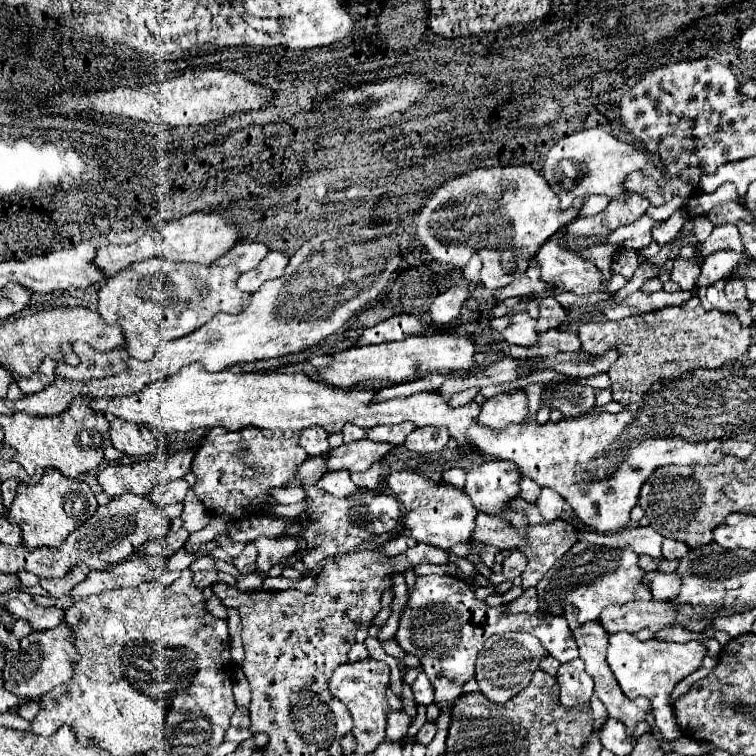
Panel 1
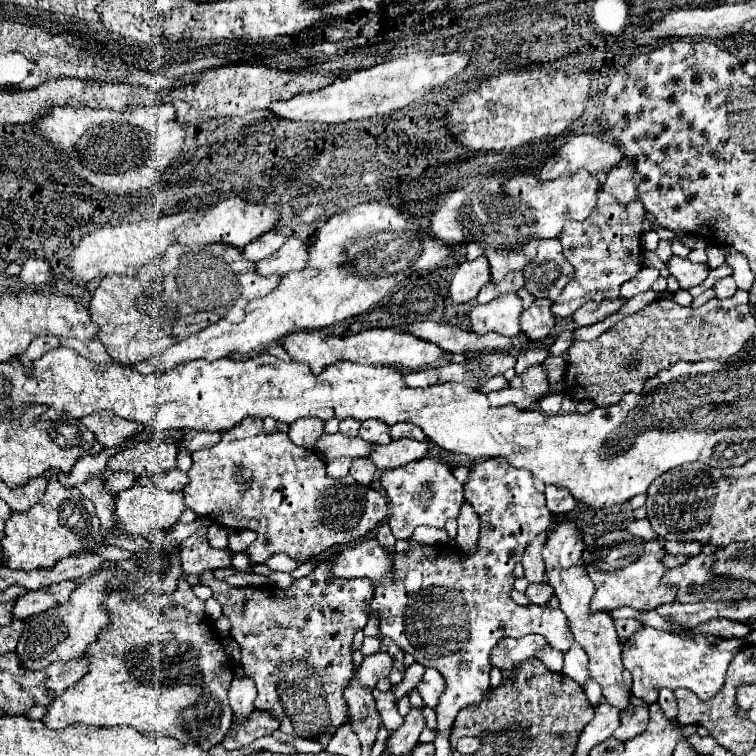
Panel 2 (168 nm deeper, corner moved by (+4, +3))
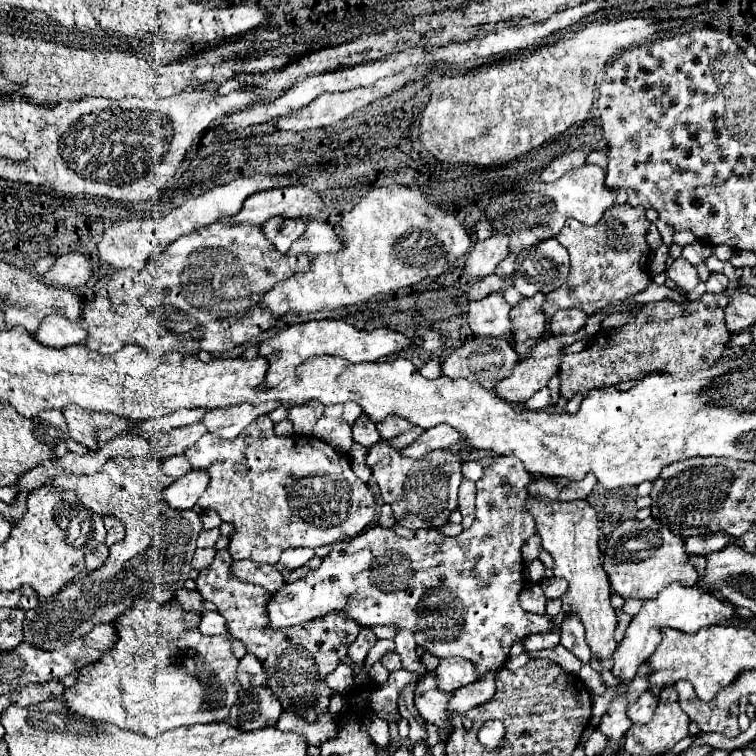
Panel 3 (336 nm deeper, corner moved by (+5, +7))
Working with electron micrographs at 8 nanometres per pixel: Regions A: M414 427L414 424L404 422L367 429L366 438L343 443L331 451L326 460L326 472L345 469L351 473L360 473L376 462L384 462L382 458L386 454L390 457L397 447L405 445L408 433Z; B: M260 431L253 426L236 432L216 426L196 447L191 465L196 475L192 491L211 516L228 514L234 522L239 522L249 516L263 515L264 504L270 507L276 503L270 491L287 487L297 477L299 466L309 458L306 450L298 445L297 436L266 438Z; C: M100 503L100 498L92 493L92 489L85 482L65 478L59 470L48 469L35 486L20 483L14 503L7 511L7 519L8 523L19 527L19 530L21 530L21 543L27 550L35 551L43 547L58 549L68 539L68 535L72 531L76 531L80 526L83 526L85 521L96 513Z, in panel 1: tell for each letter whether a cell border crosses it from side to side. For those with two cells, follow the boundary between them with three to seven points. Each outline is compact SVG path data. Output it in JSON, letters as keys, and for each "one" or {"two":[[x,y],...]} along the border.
{"A":{"two":[[366,438],[368,437],[374,441],[389,442],[396,447]]},"B":"one","C":"one"}

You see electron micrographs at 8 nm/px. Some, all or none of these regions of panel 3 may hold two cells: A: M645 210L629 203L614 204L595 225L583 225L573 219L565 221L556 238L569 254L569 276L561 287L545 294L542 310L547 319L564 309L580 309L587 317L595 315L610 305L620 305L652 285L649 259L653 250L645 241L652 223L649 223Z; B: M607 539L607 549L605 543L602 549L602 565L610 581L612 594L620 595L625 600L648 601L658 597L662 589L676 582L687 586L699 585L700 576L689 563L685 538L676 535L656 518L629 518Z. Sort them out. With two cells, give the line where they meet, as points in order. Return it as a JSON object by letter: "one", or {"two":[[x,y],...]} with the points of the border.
{"A":"one","B":"one"}

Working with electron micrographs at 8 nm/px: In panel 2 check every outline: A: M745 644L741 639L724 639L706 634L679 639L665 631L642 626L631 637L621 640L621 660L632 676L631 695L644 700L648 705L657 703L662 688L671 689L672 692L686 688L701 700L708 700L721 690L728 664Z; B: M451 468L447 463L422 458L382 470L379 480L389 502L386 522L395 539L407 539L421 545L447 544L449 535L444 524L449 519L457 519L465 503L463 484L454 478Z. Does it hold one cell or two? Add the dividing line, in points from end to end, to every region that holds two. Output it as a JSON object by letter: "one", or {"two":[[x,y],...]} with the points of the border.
{"A":"one","B":{"two":[[443,528],[418,525],[410,534],[410,539]]}}

